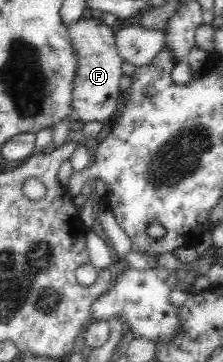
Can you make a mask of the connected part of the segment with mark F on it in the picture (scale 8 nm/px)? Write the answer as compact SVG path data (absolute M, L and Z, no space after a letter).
M91 17L89 20L81 18L75 22L75 25L68 26L69 35L72 39L73 49L77 58L78 70L74 81L74 92L72 95L72 108L75 120L79 124L92 121L107 121L113 111L115 111L115 101L121 94L119 90L119 81L123 77L122 59L116 50L114 33L111 27L107 26L101 20Z

